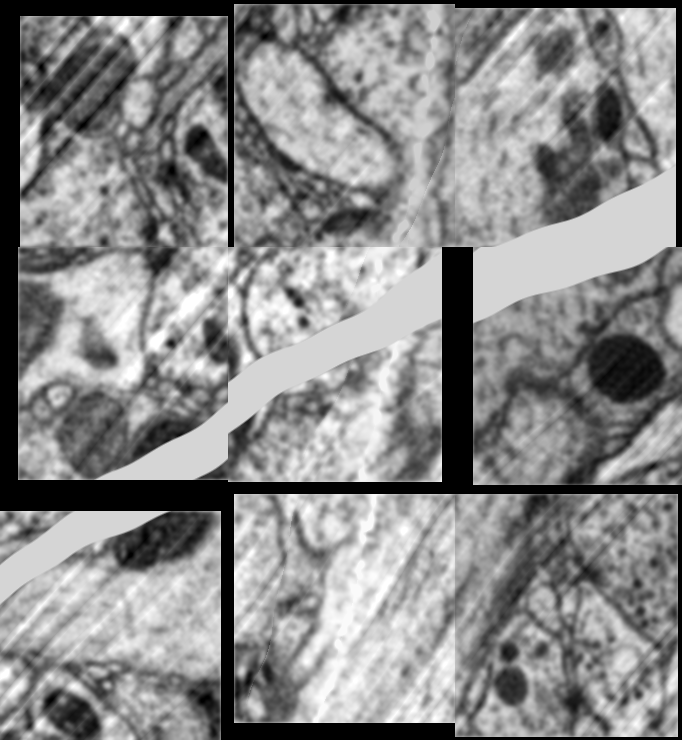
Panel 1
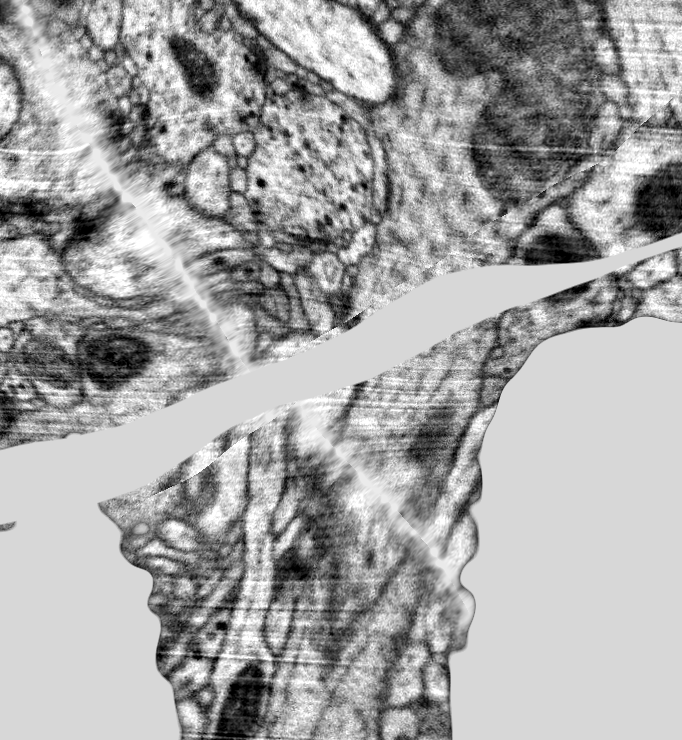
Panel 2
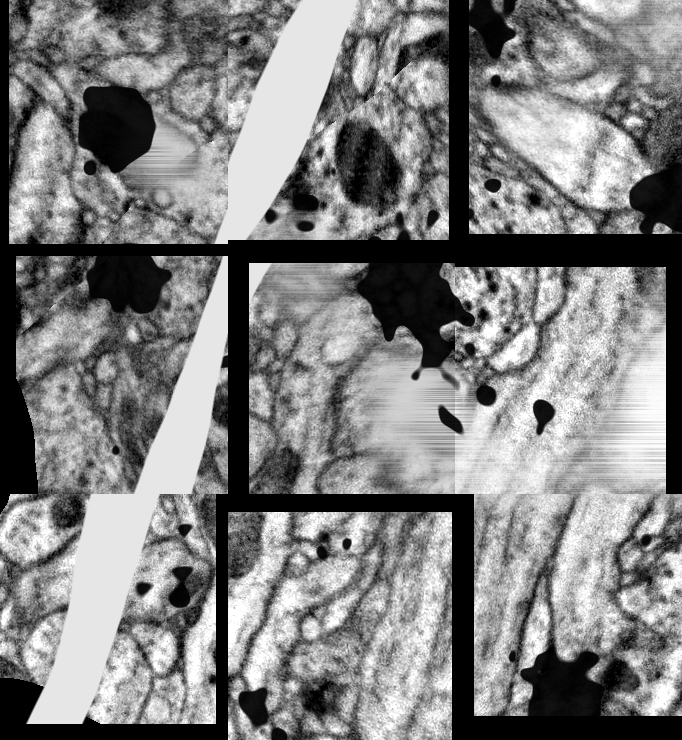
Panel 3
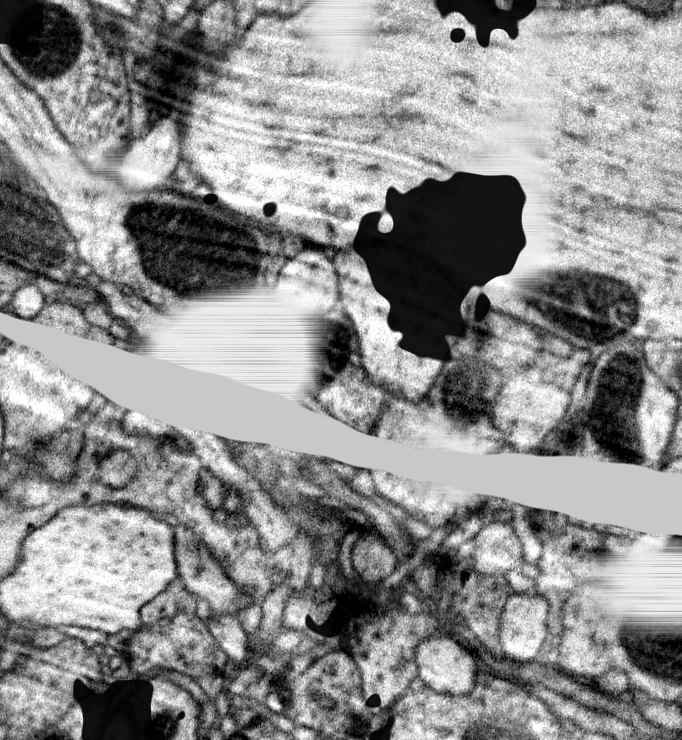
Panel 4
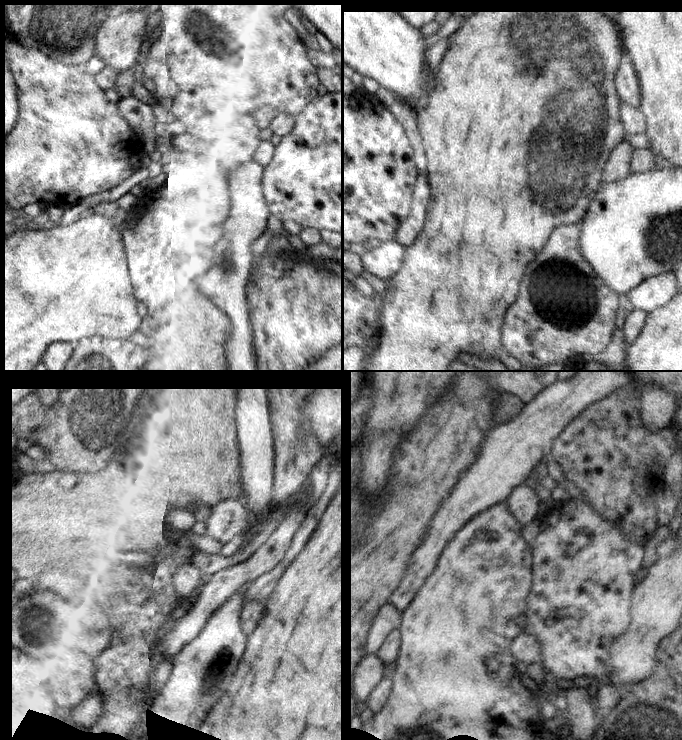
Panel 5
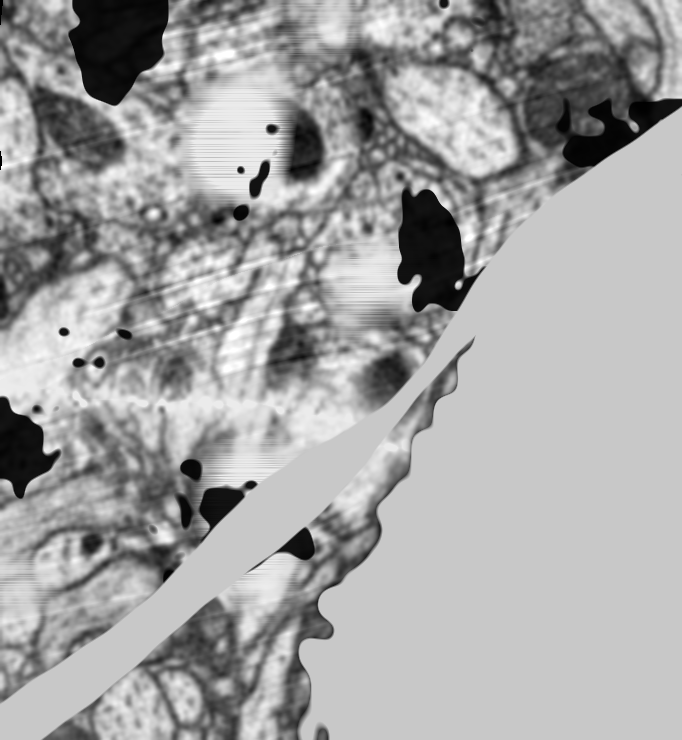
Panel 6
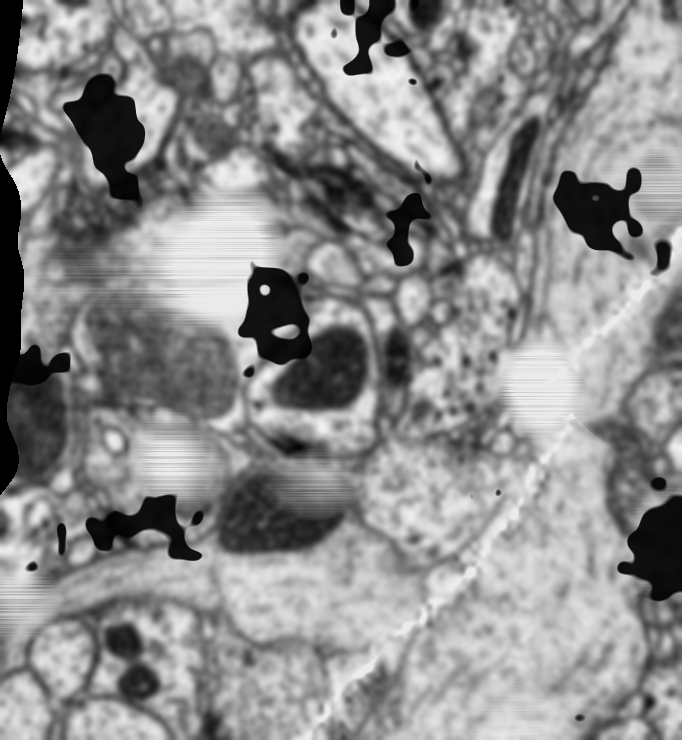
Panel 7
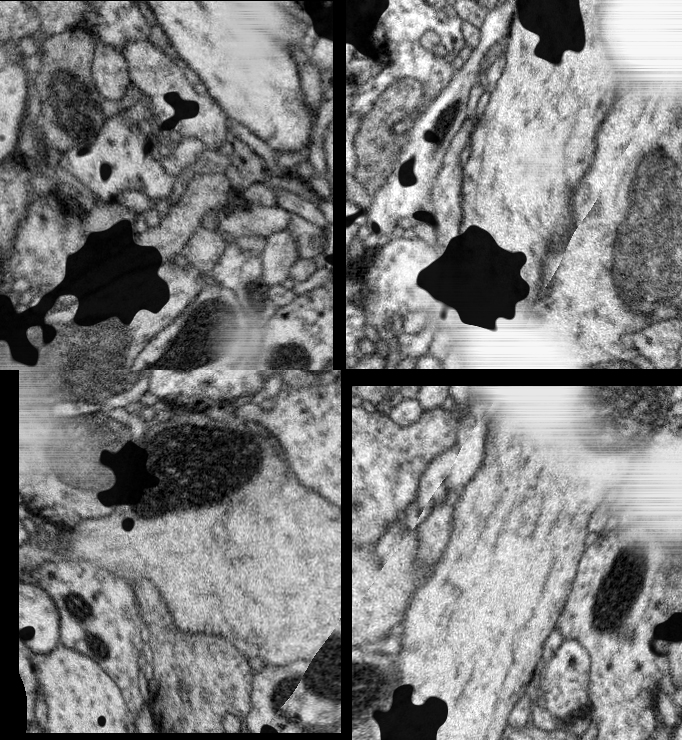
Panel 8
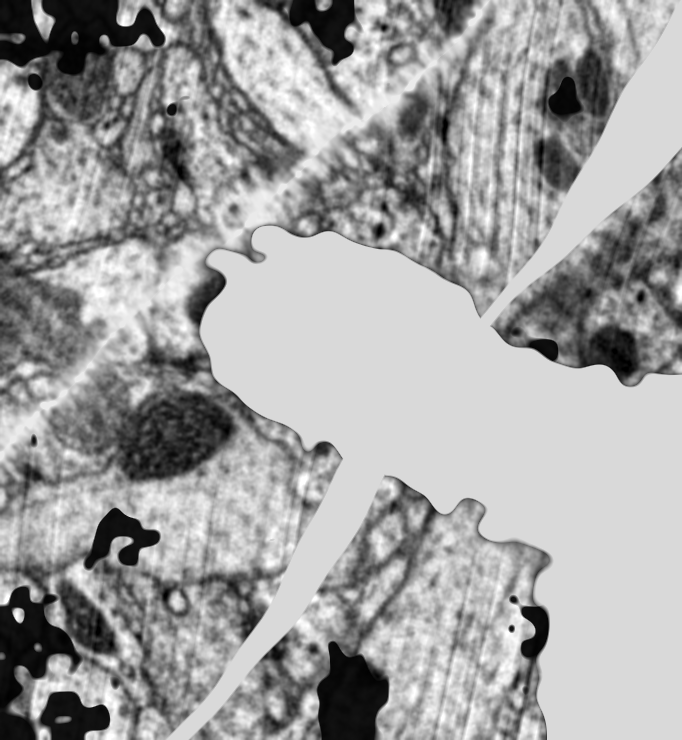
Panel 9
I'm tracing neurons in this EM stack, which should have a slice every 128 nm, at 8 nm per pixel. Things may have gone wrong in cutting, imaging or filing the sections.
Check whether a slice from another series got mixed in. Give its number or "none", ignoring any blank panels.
4

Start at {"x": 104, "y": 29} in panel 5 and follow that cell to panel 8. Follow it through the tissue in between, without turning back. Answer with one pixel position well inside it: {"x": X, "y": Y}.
{"x": 110, "y": 74}

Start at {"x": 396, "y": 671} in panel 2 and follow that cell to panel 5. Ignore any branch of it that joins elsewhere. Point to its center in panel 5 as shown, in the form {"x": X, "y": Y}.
{"x": 389, "y": 620}

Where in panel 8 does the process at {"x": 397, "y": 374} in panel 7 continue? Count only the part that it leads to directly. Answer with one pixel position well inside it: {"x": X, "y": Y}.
{"x": 240, "y": 271}

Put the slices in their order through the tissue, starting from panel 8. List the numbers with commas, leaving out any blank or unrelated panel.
8, 7, 9, 1, 5, 2, 6, 3

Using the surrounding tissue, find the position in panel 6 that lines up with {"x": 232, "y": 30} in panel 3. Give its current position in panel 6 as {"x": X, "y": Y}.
{"x": 219, "y": 0}

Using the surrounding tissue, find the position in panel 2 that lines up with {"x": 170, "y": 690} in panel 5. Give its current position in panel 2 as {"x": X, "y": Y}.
{"x": 205, "y": 727}

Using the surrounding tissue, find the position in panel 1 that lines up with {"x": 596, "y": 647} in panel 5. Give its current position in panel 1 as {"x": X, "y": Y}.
{"x": 631, "y": 731}

